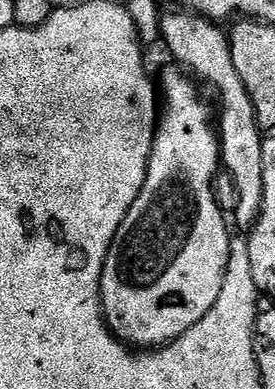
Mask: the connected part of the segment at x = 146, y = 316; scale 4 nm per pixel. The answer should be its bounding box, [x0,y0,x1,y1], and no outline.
[100,68,231,347]

